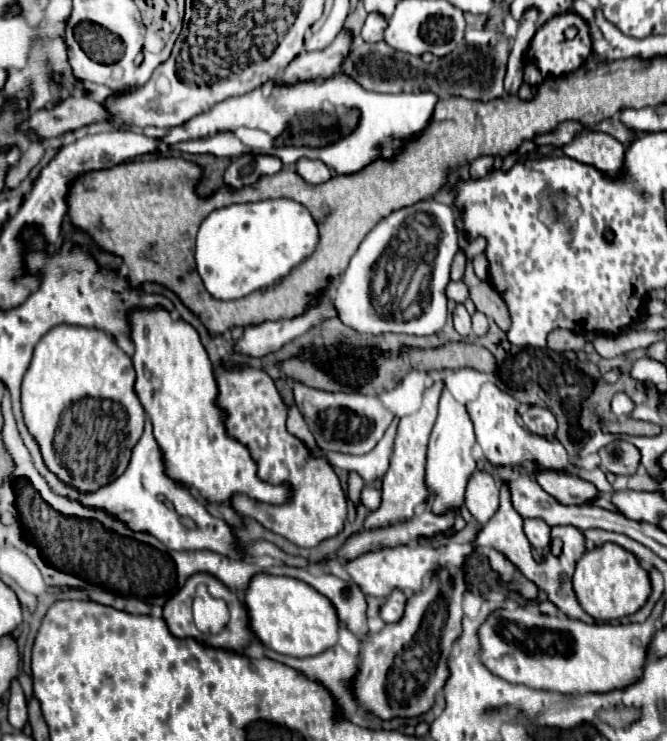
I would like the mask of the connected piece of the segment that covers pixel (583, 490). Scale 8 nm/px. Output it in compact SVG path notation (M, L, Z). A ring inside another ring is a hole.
M538 471L538 485L562 505L588 505L600 497L596 485L556 471Z

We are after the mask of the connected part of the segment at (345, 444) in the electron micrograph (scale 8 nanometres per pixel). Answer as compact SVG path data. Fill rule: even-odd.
M296 383L294 399L318 447L324 451L340 451L340 453L350 453L350 455L370 453L394 419L394 413L386 409L376 395L326 393L326 391L312 389L304 383Z

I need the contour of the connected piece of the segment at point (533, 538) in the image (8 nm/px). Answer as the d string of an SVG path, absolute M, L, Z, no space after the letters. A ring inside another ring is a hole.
M524 519L524 535L534 549L548 549L550 545L550 527L540 519Z

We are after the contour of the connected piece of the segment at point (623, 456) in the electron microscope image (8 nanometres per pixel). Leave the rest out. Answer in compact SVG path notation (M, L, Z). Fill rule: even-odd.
M616 439L598 451L600 469L614 475L634 475L640 465L640 451L622 439Z

